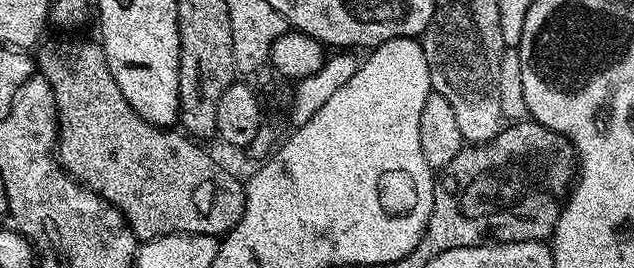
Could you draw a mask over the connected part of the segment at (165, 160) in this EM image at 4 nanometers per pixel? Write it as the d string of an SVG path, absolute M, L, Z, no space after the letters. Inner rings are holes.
M44 40L38 46L37 52L39 54L36 52L33 60L38 72L49 83L49 87L53 87L53 99L55 100L57 115L59 116L57 156L59 164L63 166L63 169L70 177L74 177L80 185L86 185L97 196L103 197L112 207L119 210L119 214L127 220L127 226L135 232L136 238L140 242L152 241L155 237L164 237L170 233L196 233L197 235L219 237L235 228L235 224L242 219L243 212L245 211L245 195L247 194L247 190L242 180L234 178L224 168L213 163L208 150L204 146L199 146L202 144L196 143L186 132L178 131L179 133L174 133L176 131L174 128L150 125L145 119L141 119L141 115L137 115L137 111L133 111L133 107L129 107L125 95L121 95L121 87L117 87L117 79L113 79L113 71L109 71L109 63L103 54L103 46L98 40L46 41Z

